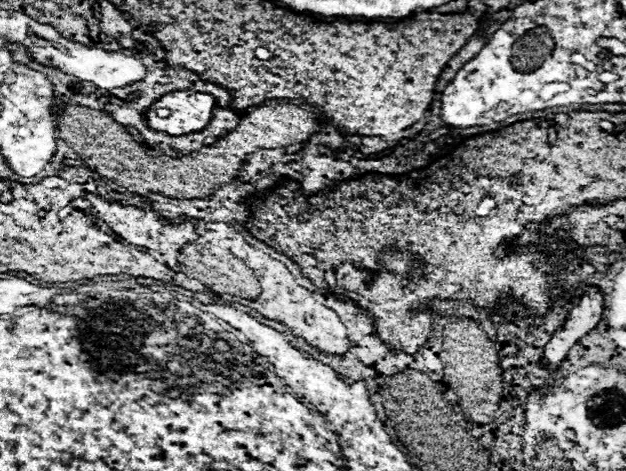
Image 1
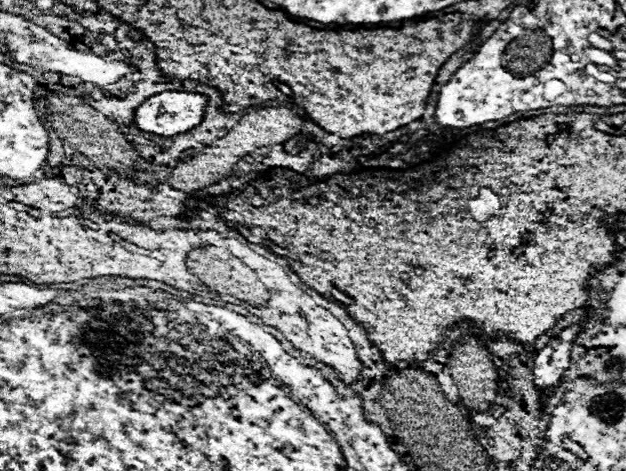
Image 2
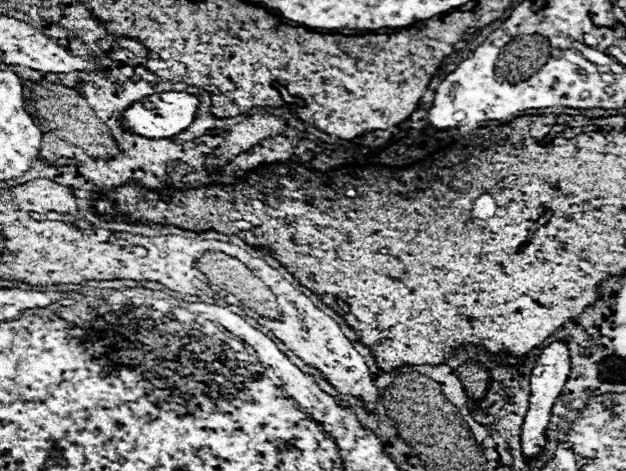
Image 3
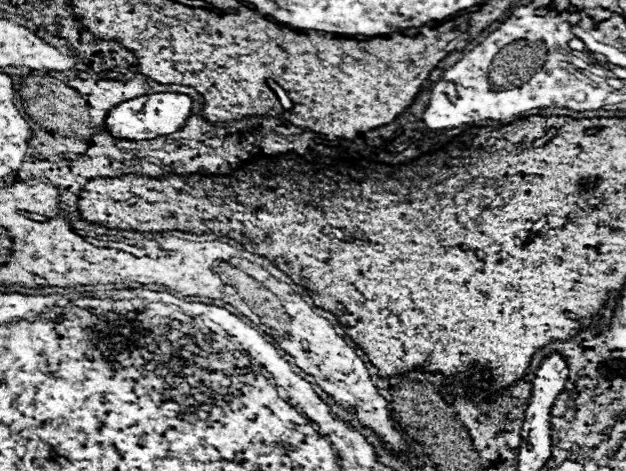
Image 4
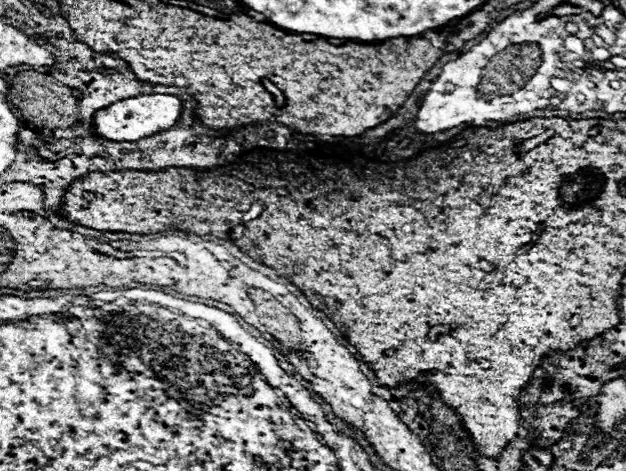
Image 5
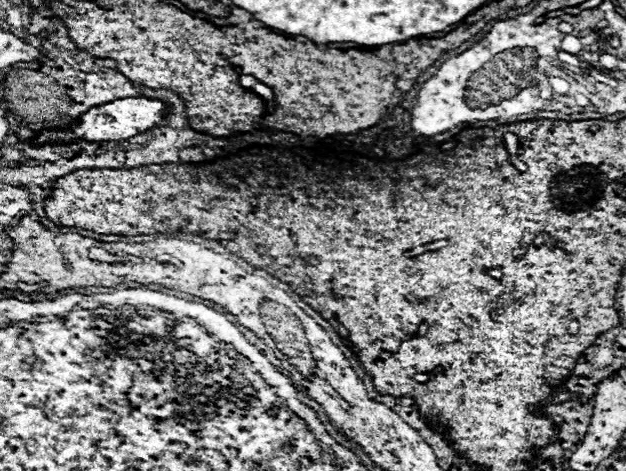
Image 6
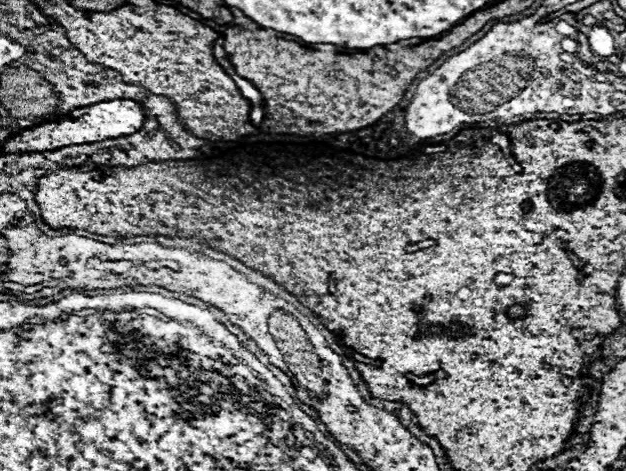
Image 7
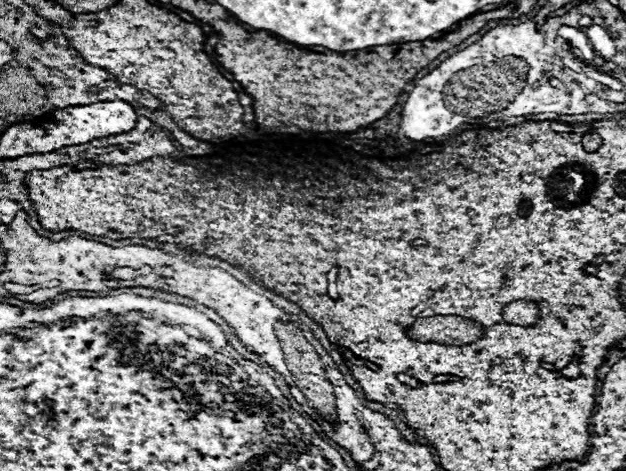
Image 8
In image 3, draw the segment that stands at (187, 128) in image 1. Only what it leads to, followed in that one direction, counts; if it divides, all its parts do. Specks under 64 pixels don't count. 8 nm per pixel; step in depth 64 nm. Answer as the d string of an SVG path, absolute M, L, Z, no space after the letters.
M160 92L160 94L152 94L142 98L140 102L134 102L132 106L128 106L122 116L122 128L126 132L132 132L136 136L144 136L144 138L168 138L174 136L182 130L186 130L192 120L196 118L196 110L198 110L198 98L186 92Z

